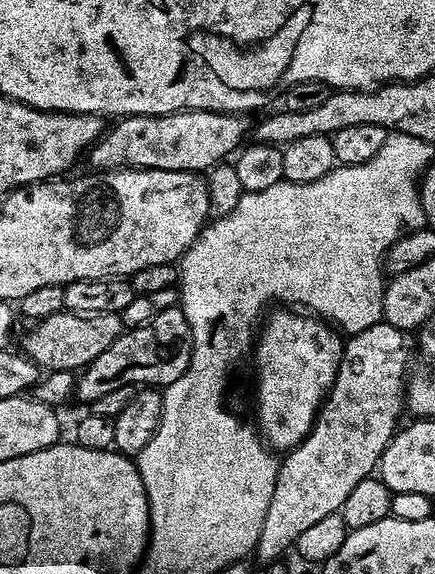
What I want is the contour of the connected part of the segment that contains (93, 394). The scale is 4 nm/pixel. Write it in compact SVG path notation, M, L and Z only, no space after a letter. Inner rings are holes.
M179 307L159 311L155 319L143 323L143 327L125 329L90 365L80 370L75 381L76 400L91 403L95 399L103 399L107 391L115 391L115 387L164 387L175 383L183 371L187 371L187 363L191 363L191 327L187 323L187 315Z

